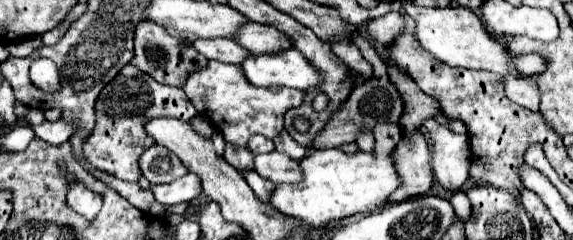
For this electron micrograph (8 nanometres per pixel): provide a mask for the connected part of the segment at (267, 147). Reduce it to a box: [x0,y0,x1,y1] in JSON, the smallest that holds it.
[248,136,274,154]

